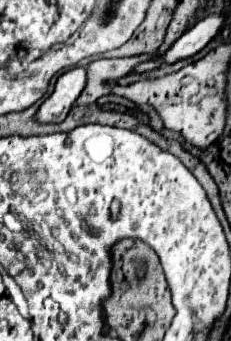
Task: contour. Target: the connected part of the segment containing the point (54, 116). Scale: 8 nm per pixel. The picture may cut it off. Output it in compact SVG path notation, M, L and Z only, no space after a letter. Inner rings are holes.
M74 67L74 69L66 71L56 81L54 93L38 109L36 119L40 123L62 123L66 119L68 111L72 109L72 105L76 103L78 95L86 87L86 75L88 75L86 67Z

